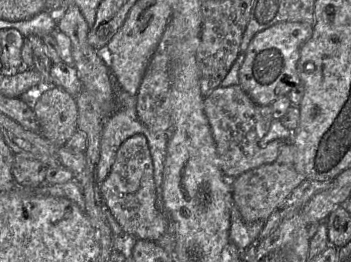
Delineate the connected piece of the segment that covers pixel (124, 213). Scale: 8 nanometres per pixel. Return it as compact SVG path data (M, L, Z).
M135 134L122 143L108 176L98 187L105 208L111 212L124 232L137 240L155 242L165 234L167 219L155 204L153 164L144 135Z

